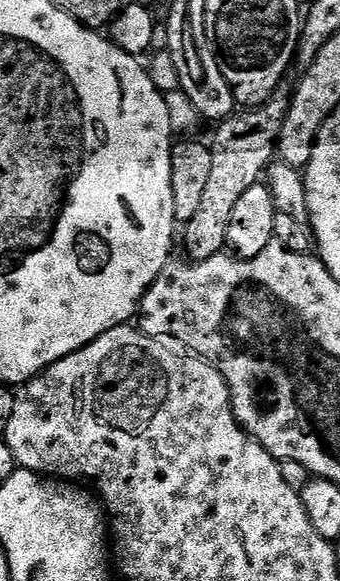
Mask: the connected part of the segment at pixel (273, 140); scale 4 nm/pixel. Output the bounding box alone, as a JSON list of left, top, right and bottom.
[183,85,291,261]

